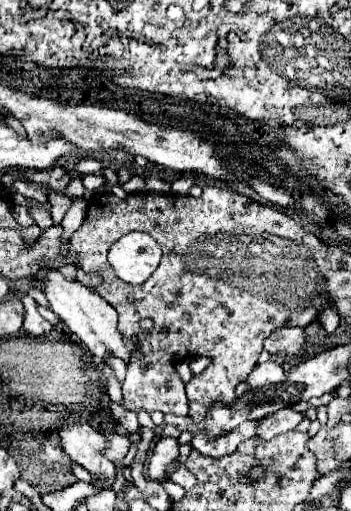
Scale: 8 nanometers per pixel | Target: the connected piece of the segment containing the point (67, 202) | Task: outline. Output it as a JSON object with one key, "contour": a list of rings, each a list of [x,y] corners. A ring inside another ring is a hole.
{"contour":[[[50,194],[50,196],[48,196],[48,202],[50,202],[52,220],[54,220],[54,222],[62,222],[64,214],[66,214],[68,208],[72,206],[72,200],[70,200],[68,196],[62,196],[62,194]]]}

